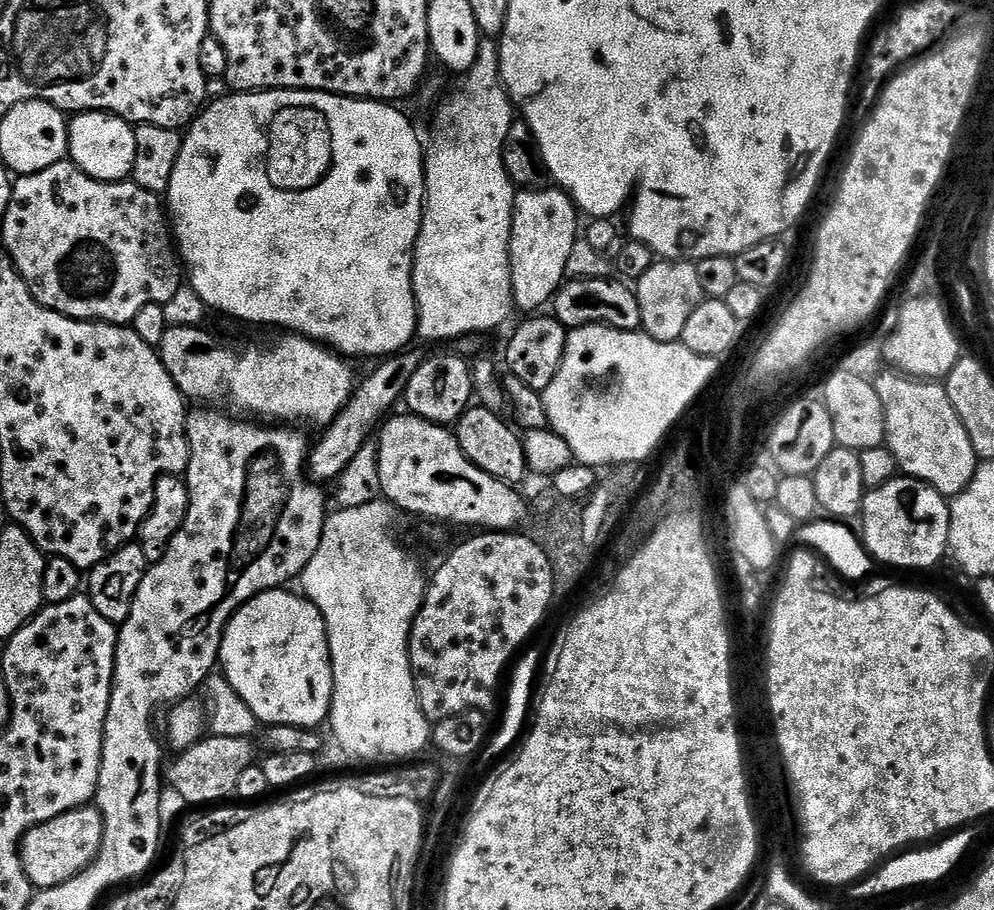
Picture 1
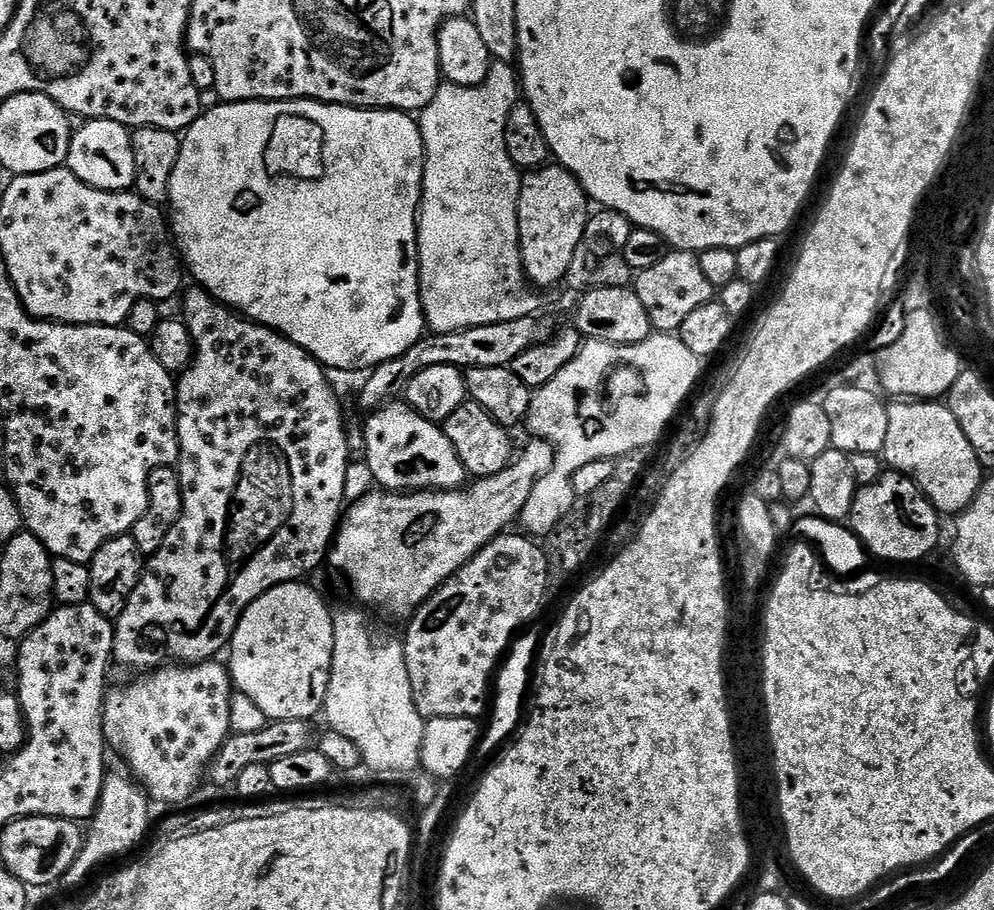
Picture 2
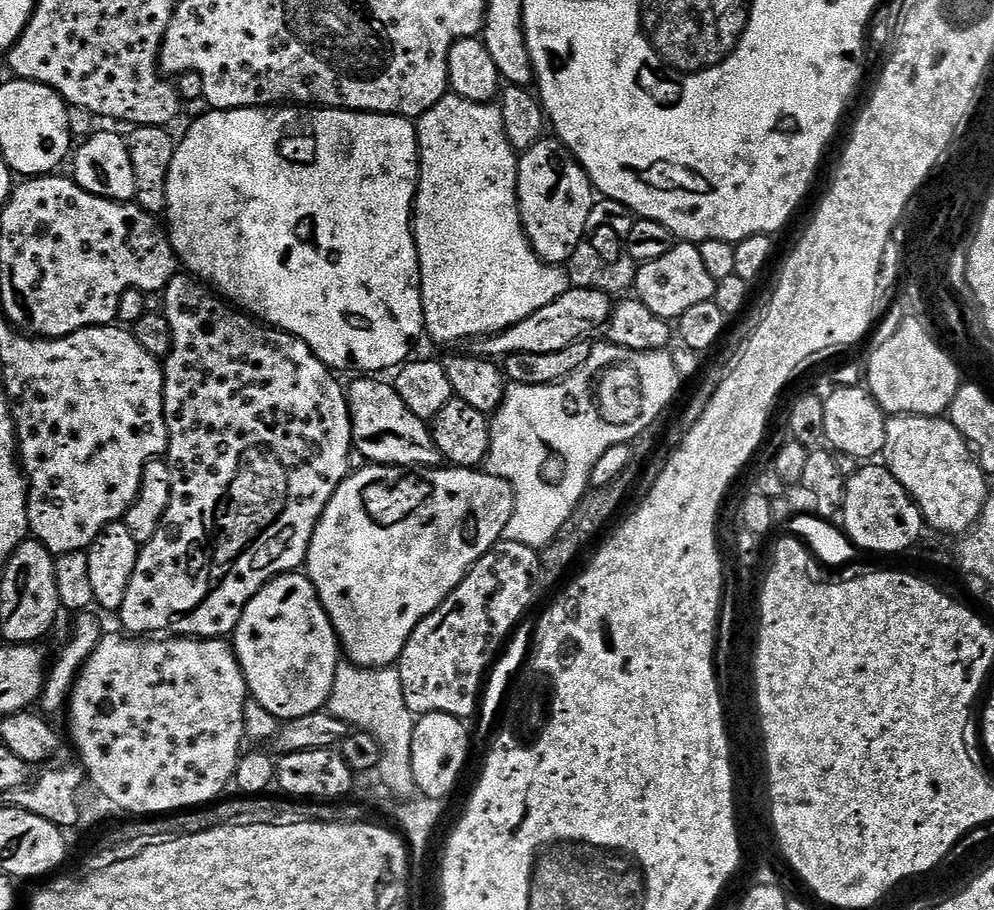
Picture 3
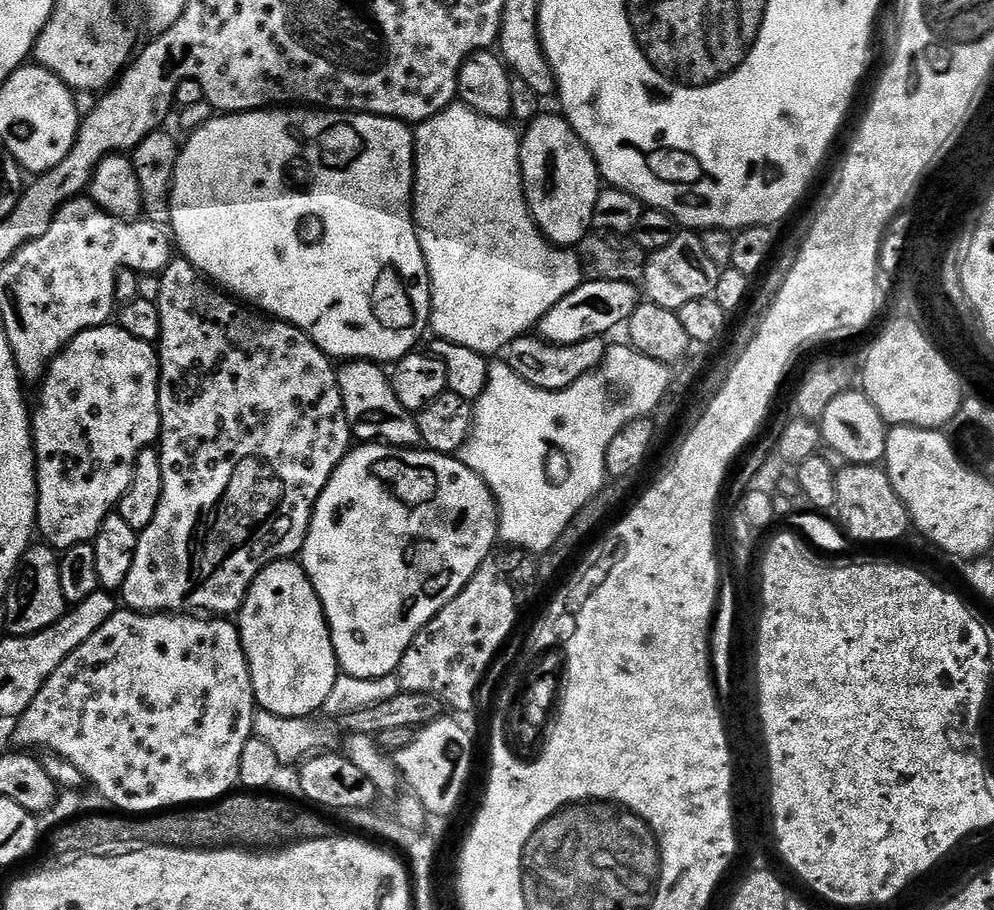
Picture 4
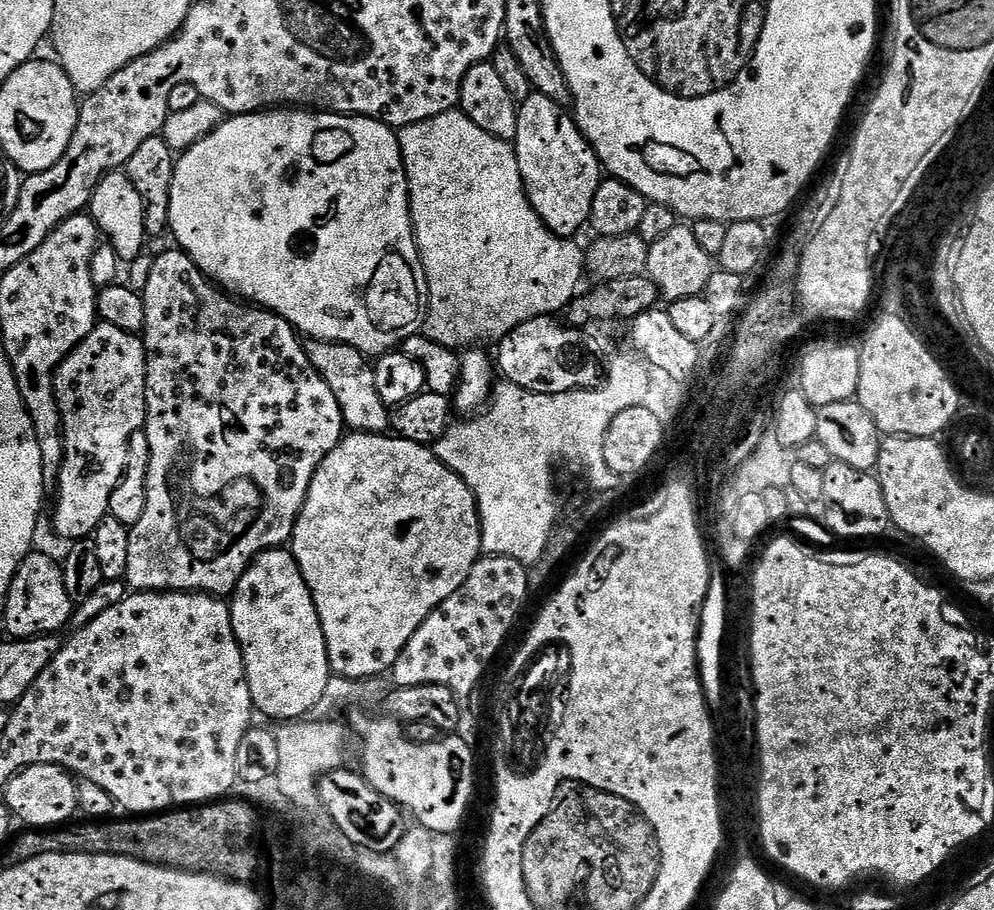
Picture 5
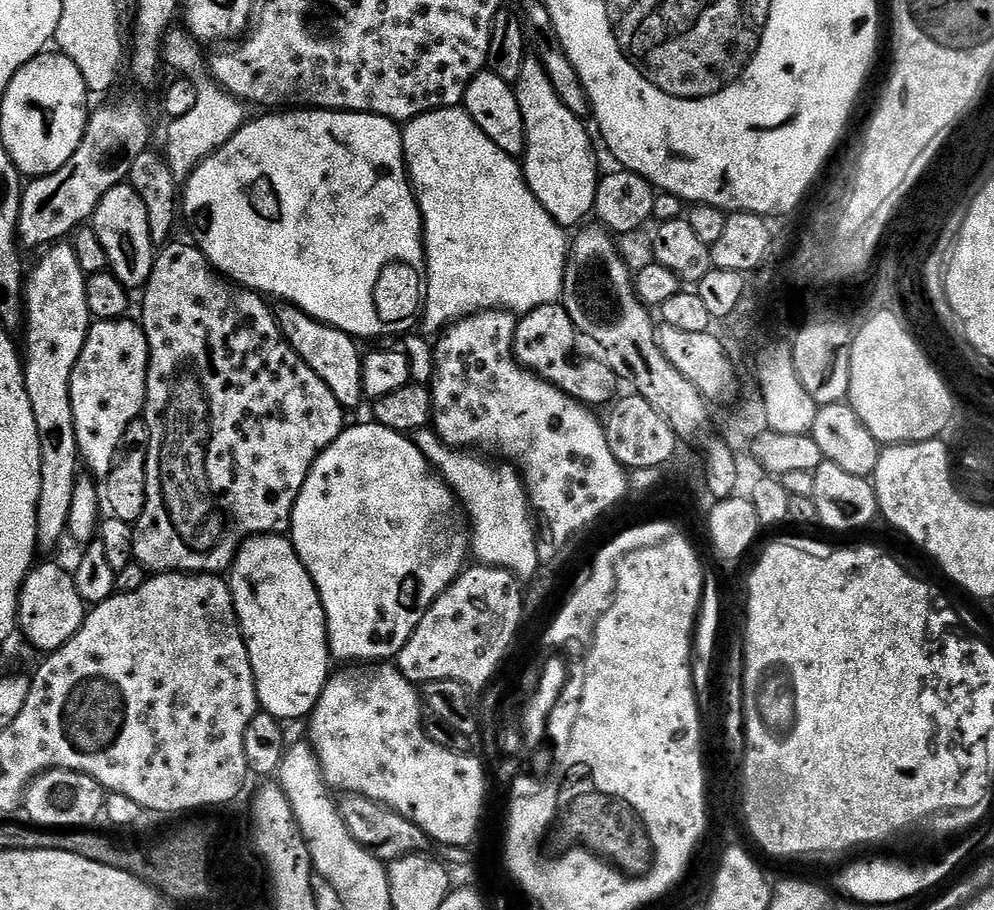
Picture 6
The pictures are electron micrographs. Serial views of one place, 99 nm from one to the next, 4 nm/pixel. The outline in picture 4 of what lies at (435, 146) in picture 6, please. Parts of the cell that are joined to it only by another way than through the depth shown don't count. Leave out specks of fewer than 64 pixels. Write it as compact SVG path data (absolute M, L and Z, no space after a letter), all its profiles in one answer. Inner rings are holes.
M449 106L443 108L429 120L423 120L415 125L414 139L416 142L416 183L412 186L412 214L416 222L416 233L422 254L428 267L428 281L432 287L432 314L430 317L430 332L437 340L454 342L458 346L467 346L469 350L480 352L489 358L503 353L509 344L517 338L531 333L539 325L540 319L554 306L554 302L562 302L566 294L570 294L582 282L582 269L579 255L567 248L557 248L536 225L528 210L528 199L524 196L524 179L520 173L520 137L519 131L511 128L511 123L486 118L473 108Z

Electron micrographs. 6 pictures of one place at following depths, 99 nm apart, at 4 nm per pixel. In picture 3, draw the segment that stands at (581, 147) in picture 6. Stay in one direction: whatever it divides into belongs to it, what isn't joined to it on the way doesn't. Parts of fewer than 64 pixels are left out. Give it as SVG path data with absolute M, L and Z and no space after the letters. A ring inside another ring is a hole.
M545 138L530 150L519 153L516 166L516 193L520 203L520 220L528 241L547 264L567 265L574 250L585 239L588 227L586 218L594 203L592 179L584 167L572 157L564 143Z

